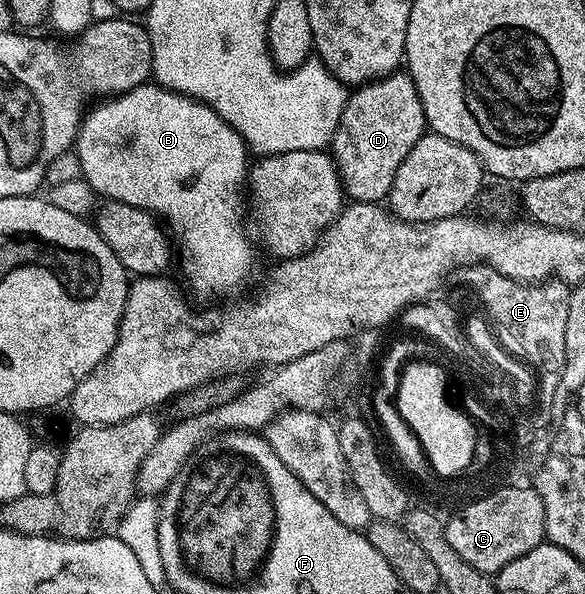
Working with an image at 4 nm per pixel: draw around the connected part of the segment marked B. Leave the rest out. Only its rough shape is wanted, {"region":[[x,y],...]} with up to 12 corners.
{"region":[[147,82],[75,150],[98,196],[168,224],[201,291],[253,271],[251,152]]}

